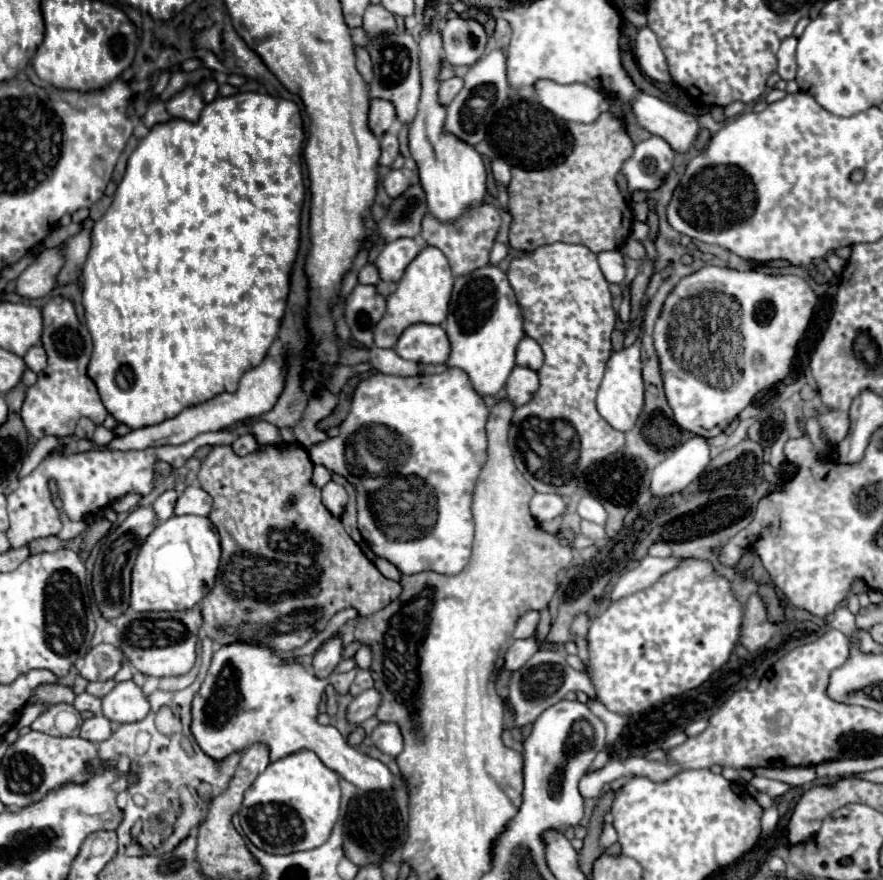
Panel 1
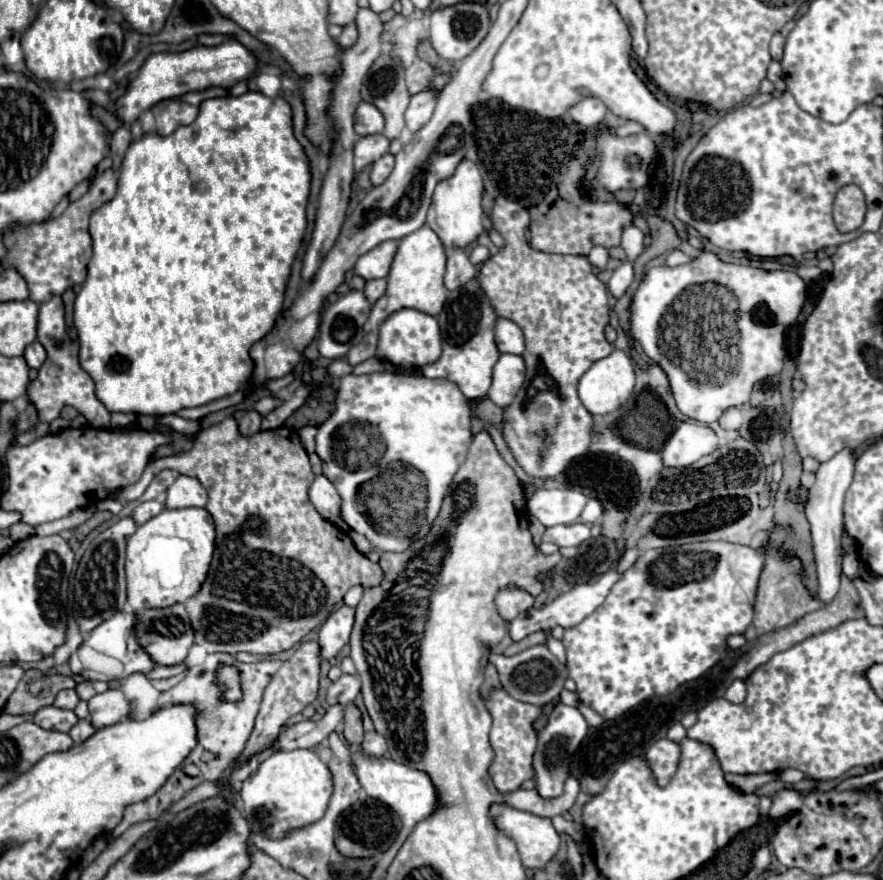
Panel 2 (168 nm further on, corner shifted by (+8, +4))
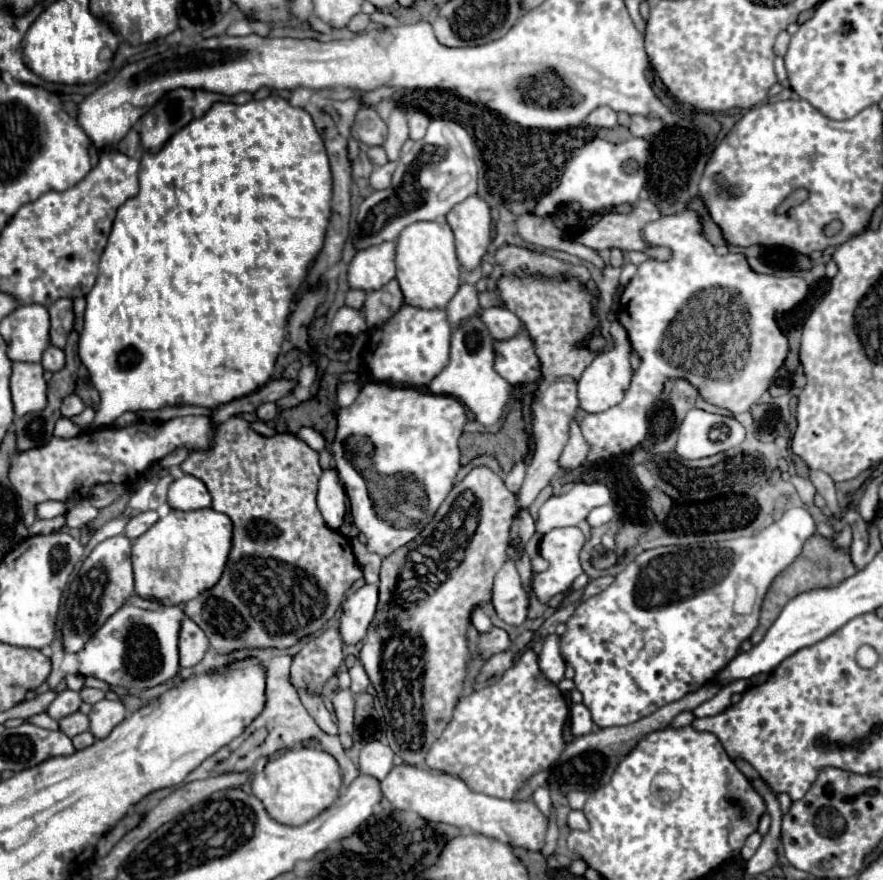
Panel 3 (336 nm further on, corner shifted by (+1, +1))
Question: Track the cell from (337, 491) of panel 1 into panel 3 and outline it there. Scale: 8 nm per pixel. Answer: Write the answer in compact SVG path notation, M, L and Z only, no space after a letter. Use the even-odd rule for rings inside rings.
M334 467L326 469L320 477L318 485L318 509L326 521L326 525L334 531L340 529L346 515L346 491L338 479Z

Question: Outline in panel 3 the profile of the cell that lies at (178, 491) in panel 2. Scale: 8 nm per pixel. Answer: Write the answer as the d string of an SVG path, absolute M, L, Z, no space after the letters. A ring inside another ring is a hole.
M194 475L176 479L168 489L168 505L180 511L194 511L210 507L210 493L206 485Z

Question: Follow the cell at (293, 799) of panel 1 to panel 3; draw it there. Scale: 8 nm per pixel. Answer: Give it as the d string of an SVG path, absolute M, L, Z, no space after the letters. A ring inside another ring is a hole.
M290 749L282 753L278 759L268 761L262 771L258 771L252 779L252 793L264 803L266 811L272 819L284 825L304 825L330 807L340 795L342 773L338 761L322 751L322 749Z

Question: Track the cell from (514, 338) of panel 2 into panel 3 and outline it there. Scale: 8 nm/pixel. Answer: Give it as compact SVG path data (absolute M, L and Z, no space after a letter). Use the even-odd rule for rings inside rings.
M486 307L480 313L482 313L480 319L484 321L484 325L488 327L494 339L514 337L520 329L520 319L512 311L498 309L498 307Z

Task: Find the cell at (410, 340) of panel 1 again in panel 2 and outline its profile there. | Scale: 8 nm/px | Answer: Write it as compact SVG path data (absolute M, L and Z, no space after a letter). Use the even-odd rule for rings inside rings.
M403 308L399 312L393 312L379 328L379 344L377 344L377 356L395 364L395 366L415 366L421 368L425 364L435 362L442 354L442 339L439 334L439 324L435 316L423 314L419 310Z

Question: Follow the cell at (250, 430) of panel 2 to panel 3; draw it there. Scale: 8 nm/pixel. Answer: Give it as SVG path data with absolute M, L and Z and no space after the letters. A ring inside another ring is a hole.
M262 403L258 409L256 409L256 413L258 413L258 419L260 421L272 421L274 417L276 417L276 403Z

